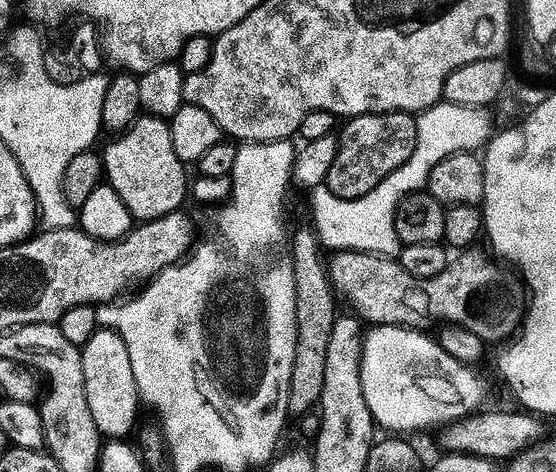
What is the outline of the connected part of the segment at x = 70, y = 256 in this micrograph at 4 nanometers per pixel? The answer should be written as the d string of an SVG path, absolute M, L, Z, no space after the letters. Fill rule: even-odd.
M174 211L164 219L155 219L152 223L139 223L117 243L102 243L101 240L94 239L92 235L86 235L84 231L75 227L56 231L47 229L42 233L44 235L36 234L30 241L23 242L23 255L27 255L27 261L35 259L35 263L43 263L43 267L47 267L47 283L55 283L55 291L47 295L47 303L39 307L39 315L59 315L59 311L69 313L69 309L91 304L110 305L120 297L126 296L130 287L138 288L161 274L165 268L183 262L197 243L195 223L183 211ZM59 291L67 291L67 307L63 307L63 303L51 303L51 299L55 299Z

